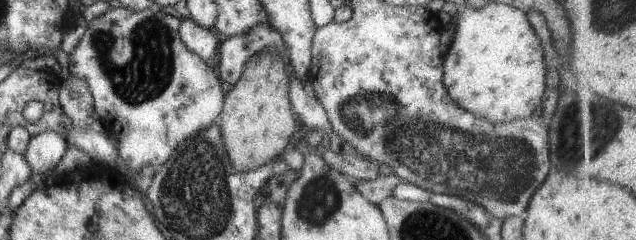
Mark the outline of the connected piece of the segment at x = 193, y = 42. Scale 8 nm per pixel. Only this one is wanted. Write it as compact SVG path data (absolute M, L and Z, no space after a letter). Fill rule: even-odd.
M190 18L180 21L178 33L183 44L198 54L207 64L214 64L217 52L217 38L208 28L195 24Z

